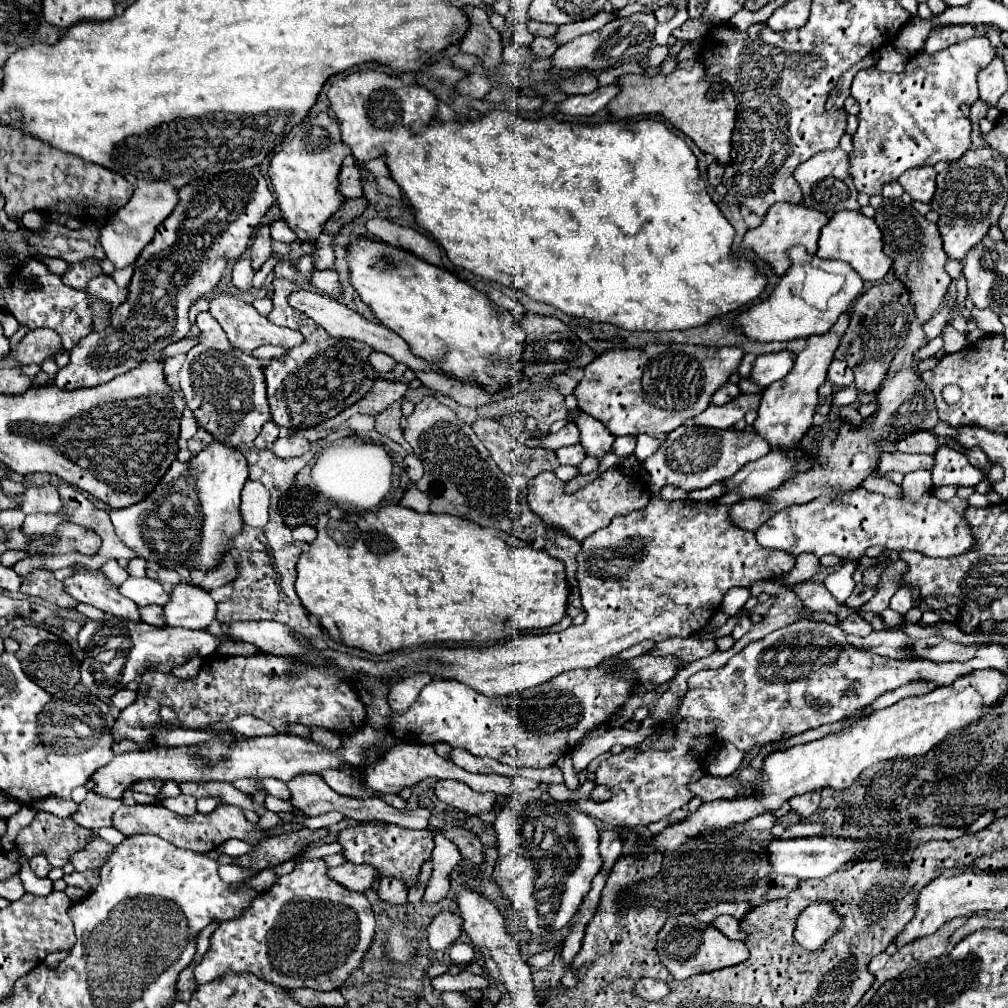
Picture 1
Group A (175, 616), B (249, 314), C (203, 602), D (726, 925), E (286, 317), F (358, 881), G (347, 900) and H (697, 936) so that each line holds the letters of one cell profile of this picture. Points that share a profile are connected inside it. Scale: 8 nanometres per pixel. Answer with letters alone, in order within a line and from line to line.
A C
B
D
E
F
G
H

